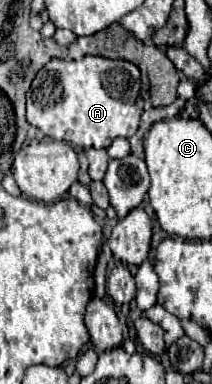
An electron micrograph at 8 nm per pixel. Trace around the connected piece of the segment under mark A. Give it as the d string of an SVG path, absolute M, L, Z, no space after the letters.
M86 55L78 61L52 59L34 77L30 91L26 93L26 119L30 125L42 129L48 137L66 141L80 149L108 149L116 137L132 137L140 124L144 99L140 95L140 69L130 61L106 59Z

